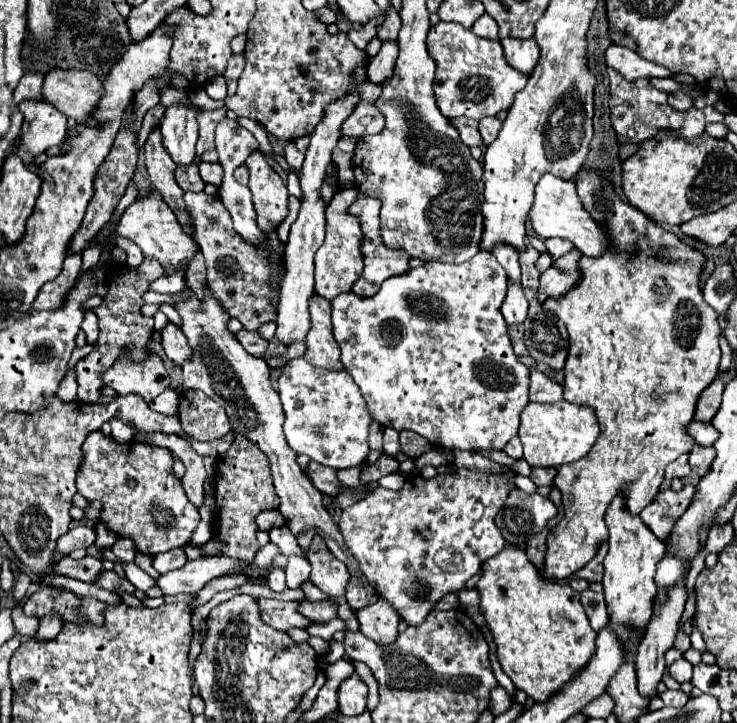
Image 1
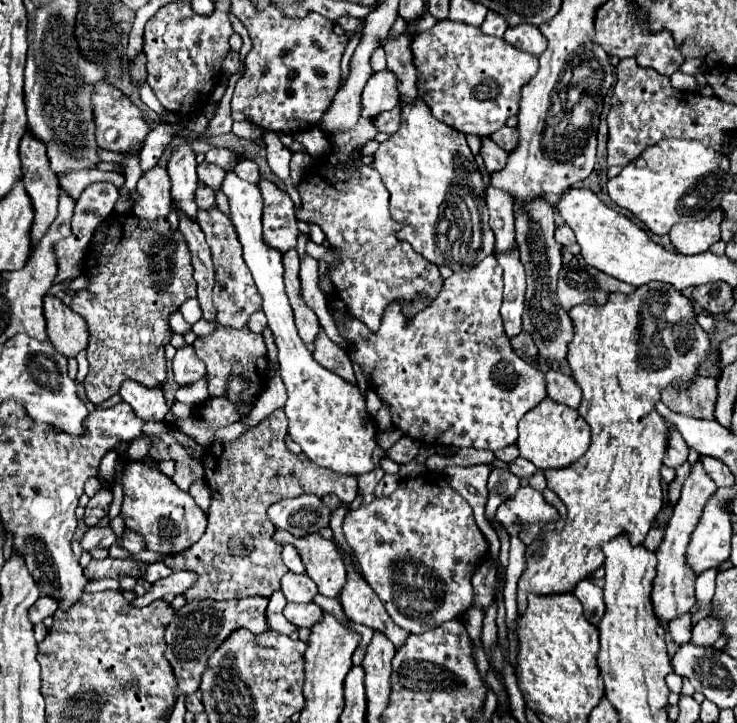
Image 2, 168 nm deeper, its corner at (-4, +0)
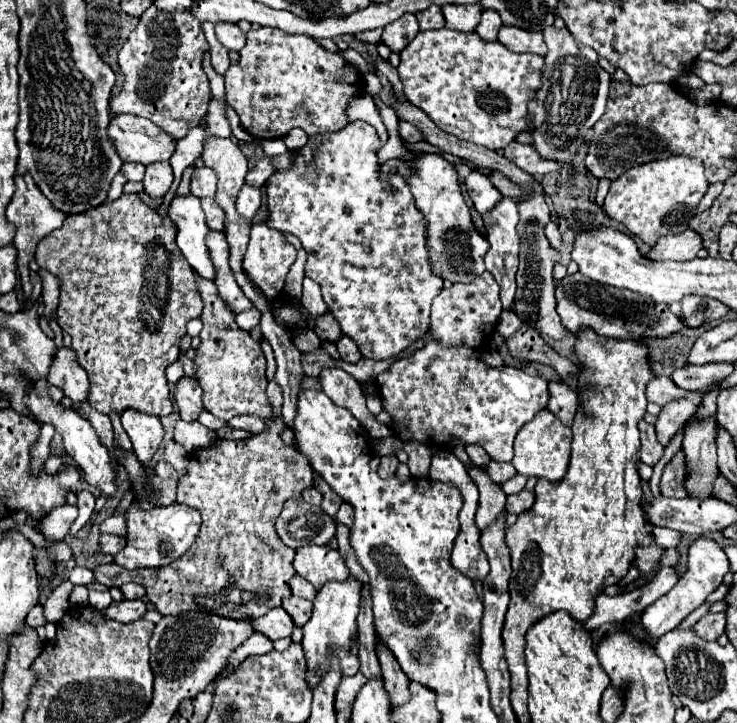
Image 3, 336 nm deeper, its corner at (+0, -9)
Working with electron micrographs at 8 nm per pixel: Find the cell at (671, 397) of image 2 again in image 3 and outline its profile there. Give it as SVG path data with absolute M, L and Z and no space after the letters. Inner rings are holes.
M652 377L646 385L646 399L652 403L658 403L660 407L684 397L686 391L676 387L670 377Z

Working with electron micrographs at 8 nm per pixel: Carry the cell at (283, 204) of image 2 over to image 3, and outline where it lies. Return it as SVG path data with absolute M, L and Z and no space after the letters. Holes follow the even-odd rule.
M258 223L250 231L250 243L248 251L244 255L244 271L250 277L250 281L272 301L278 301L282 297L284 281L288 275L290 265L296 261L296 249L284 239L284 235L276 229L270 229L266 223Z

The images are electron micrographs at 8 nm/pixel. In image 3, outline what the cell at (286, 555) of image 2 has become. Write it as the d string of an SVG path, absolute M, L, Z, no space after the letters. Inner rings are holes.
M296 575L290 585L292 585L292 593L294 593L296 597L308 599L308 601L314 601L314 597L316 597L316 593L318 593L318 591L316 591L306 579L302 579L300 575Z

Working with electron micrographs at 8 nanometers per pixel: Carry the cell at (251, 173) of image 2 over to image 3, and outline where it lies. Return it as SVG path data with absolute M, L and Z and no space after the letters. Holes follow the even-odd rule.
M262 157L246 175L246 183L248 185L254 185L254 187L262 187L264 181L274 173L274 165L270 161L270 157Z

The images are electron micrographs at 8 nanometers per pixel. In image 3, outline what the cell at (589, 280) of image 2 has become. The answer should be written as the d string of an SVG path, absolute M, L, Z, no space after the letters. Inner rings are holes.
M574 273L558 281L556 311L562 319L562 325L574 335L580 333L580 329L592 329L602 337L640 341L652 337L670 337L682 329L682 321L668 309L666 303L656 303L646 295L636 295L628 289L600 285L582 273Z

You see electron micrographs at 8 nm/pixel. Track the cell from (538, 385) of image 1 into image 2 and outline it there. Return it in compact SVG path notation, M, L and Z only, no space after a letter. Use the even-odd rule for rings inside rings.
M554 370L546 372L546 394L548 394L548 398L552 398L560 404L566 404L570 408L578 408L580 398L582 398L582 392L576 386L574 378L566 376L562 372L554 372Z

